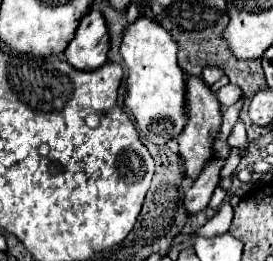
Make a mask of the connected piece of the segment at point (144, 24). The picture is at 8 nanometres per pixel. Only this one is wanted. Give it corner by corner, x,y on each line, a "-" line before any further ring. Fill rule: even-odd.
138,17
128,23
120,43
120,55
128,67
124,107
134,117
140,133
156,143
164,145
168,139
178,137
186,125
184,117
184,71
176,63
176,41
148,17
-
170,85
174,85
176,95
170,95

